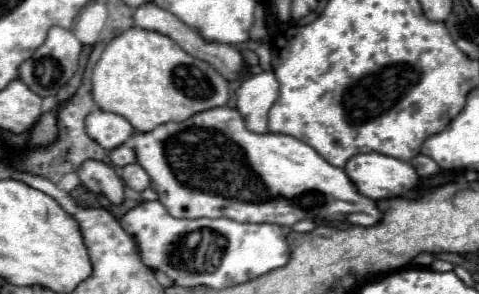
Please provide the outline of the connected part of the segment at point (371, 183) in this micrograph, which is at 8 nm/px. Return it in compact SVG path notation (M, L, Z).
M363 153L351 157L343 167L357 191L375 201L387 195L403 195L417 189L419 177L411 163L381 153Z

